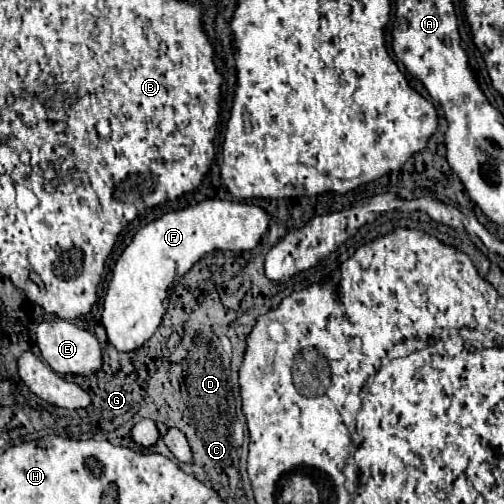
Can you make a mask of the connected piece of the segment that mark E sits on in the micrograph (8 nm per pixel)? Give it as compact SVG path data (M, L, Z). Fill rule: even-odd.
M57 319L57 321L43 321L37 327L37 345L41 351L41 357L49 363L49 367L59 375L81 375L89 377L97 373L103 365L103 353L97 337L87 331L79 329L69 321Z

